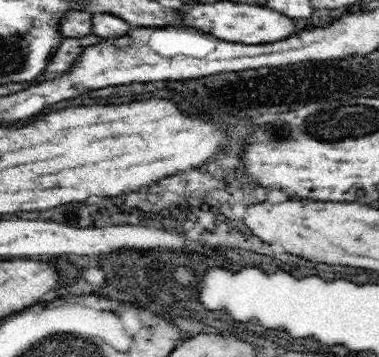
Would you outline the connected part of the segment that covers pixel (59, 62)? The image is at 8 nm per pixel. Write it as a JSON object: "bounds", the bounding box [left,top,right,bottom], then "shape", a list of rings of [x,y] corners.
{"bounds":[46,33,103,76],"shape":[[[92,33],[82,38],[64,38],[58,45],[53,57],[51,57],[46,70],[64,76],[64,72],[75,63],[75,60],[81,55],[85,47],[95,45],[101,40],[103,38]]]}

